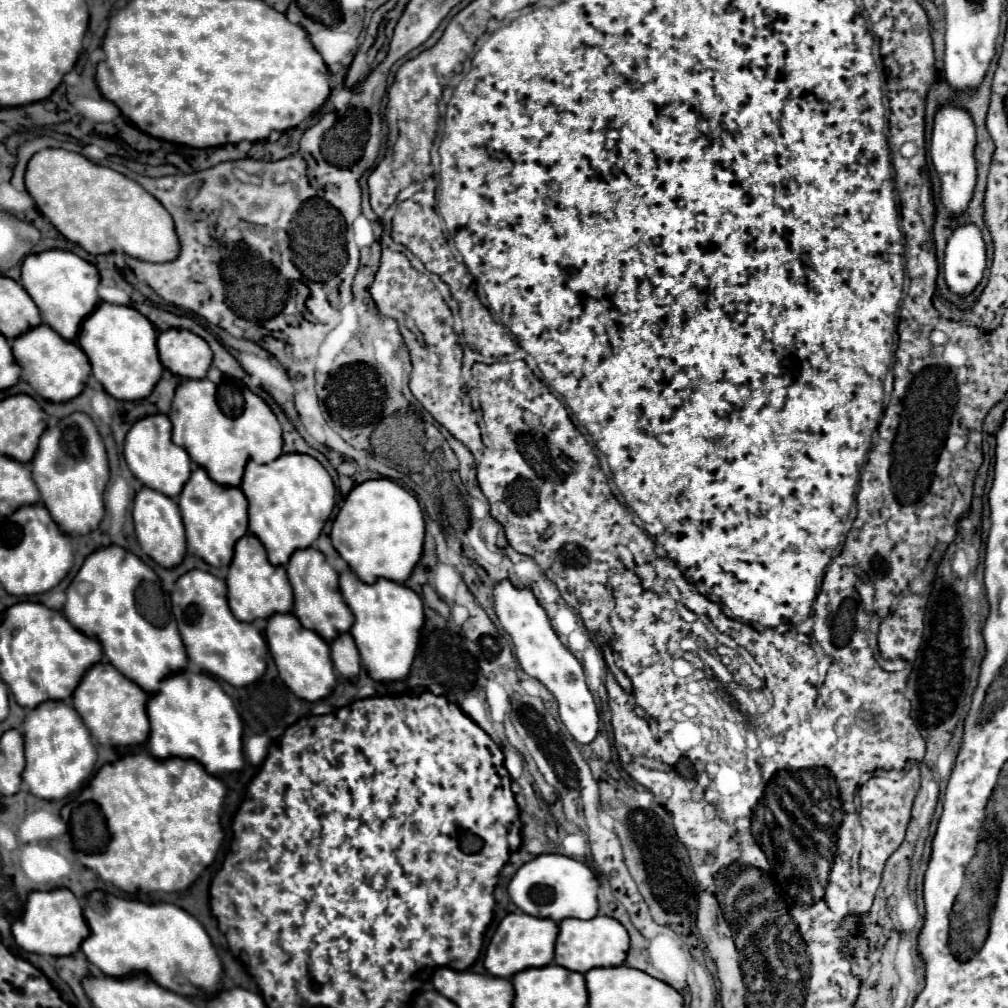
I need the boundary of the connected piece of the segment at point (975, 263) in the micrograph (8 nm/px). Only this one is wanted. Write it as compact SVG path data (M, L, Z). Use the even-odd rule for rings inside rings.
M960 225L946 245L944 279L958 297L970 295L982 281L986 269L986 249L976 225Z

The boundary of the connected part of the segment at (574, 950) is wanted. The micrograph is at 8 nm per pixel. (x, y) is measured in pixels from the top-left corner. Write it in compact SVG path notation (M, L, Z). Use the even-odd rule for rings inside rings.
M594 917L588 921L582 919L564 919L560 921L560 933L556 941L554 963L570 971L588 973L594 967L618 967L626 961L630 949L630 937L624 925L612 917Z

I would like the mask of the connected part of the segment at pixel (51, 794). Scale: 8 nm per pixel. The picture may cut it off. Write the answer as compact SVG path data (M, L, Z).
M46 701L32 709L24 721L26 769L22 773L30 793L44 801L64 799L80 789L94 771L96 747L76 709L64 701Z

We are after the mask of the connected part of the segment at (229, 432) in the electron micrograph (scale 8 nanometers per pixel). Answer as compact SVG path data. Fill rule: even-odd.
M190 379L176 389L176 397L172 401L172 411L168 413L172 421L172 441L184 447L194 463L198 463L218 485L240 485L244 467L252 459L256 463L272 463L282 455L282 429L276 421L276 415L270 407L254 395L244 383L240 387L228 387L228 393L222 397L222 389L208 379Z

